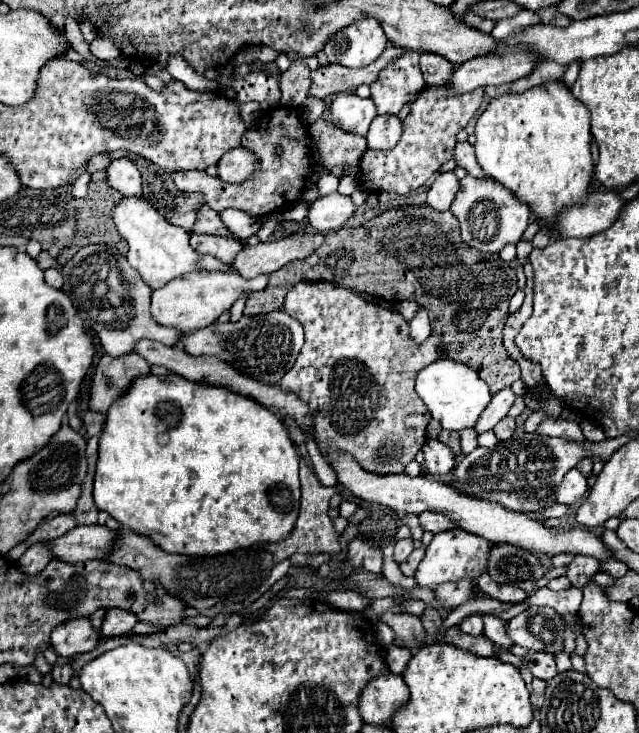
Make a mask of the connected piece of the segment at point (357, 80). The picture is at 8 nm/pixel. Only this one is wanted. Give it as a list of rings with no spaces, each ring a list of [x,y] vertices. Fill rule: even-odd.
[[[391,45],[369,67],[361,67],[361,69],[349,69],[349,67],[341,67],[341,65],[325,65],[325,67],[319,67],[319,69],[311,71],[313,83],[311,83],[309,95],[315,95],[319,99],[325,99],[325,97],[335,95],[335,93],[353,91],[361,83],[373,83],[377,79],[379,71],[385,65],[389,65],[393,59],[399,59],[401,55],[405,55],[405,49]]]

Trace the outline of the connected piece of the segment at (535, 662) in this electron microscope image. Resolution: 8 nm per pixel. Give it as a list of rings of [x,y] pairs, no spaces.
[[[529,651],[529,655],[527,655],[527,667],[533,673],[533,677],[539,677],[543,681],[549,681],[557,673],[553,655],[549,655],[545,651],[539,651],[539,653],[537,651]]]

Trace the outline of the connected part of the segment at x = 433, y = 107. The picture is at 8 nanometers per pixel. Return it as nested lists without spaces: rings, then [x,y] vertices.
[[[429,89],[419,95],[413,103],[411,113],[403,121],[403,137],[391,151],[367,151],[359,165],[361,179],[365,181],[367,191],[389,191],[407,195],[413,189],[421,187],[439,167],[453,157],[455,135],[461,131],[469,119],[477,113],[483,99],[483,89],[471,93],[445,93],[443,89]]]

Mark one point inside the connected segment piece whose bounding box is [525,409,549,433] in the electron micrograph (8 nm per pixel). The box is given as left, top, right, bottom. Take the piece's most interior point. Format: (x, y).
(538, 417)

